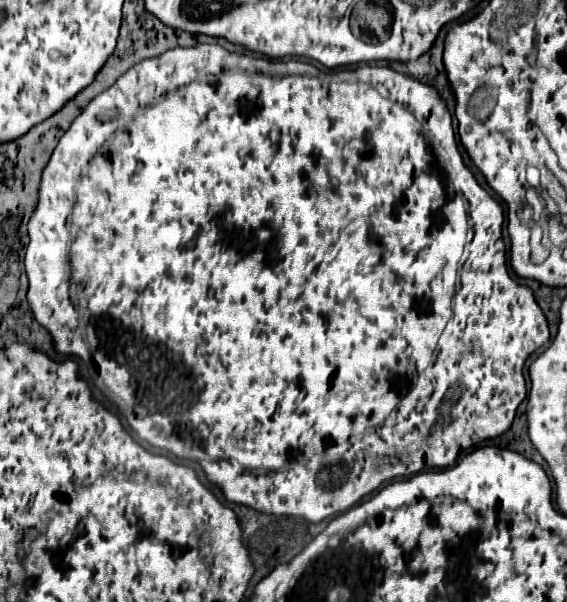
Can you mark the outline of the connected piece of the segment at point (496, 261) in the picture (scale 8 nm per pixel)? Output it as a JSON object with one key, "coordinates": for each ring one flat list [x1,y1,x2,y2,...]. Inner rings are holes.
{"coordinates":[[195,45,195,47,187,47,187,49,183,49,183,47,177,47,177,49,171,49,171,51,165,51,165,53,163,53,163,55,159,55,159,57,153,57,153,59,145,59,145,61,141,61,141,63,137,63,137,65,133,65,133,67,131,67,131,69,129,69,129,71,127,71,127,73,123,73,123,75,121,75,121,77,119,77,119,79,117,79,117,81,115,81,115,83,113,83,113,85,111,85,111,87,109,87,109,89,107,89,107,91,103,91,103,93,101,93,101,95,97,95,97,97,95,97,95,99,93,99,93,101,91,101,91,103,89,103,89,105,87,105,87,109,83,109,83,113,81,113,81,115,79,115,79,116,78,116,78,117,77,117,77,118,76,118,76,119,75,119,75,120,74,120,74,121,73,121,73,123,72,123,72,124,71,124,71,126,70,126,70,128,69,128,69,129,68,129,68,130,67,130,67,131,66,131,66,132,65,132,65,133,64,133,64,135,63,135,63,136,62,136,62,137,61,137,61,139,59,139,59,143,57,143,57,147,55,147,55,151,53,151,53,155,51,155,51,159,49,159,49,163,47,163,47,167,45,167,45,171,43,171,43,181,41,181,41,187,39,187,39,205,37,205,37,209,35,209,35,213,33,213,33,217,31,217,31,218,30,218,30,220,29,220,29,223,28,223,28,235,29,235,29,239,30,239,30,241,29,241,29,244,28,244,28,245,27,245,27,247,26,247,26,252,25,252,25,269,27,269,27,277,29,277,29,293,27,293,27,299,29,299,29,305,31,305,31,309,33,309,33,313,35,313,35,319,37,319,37,321,39,321,39,323,41,323,41,325,43,325,43,327,45,327,45,329,47,329,47,331,49,331,49,333,51,333,51,335,53,335,53,341,55,341,55,349,57,349,57,351,59,351,59,353,65,353,65,355,77,355,77,357,81,357,81,359,85,359,85,361,89,361,89,355,87,355,87,345,85,345,85,337,83,337,83,325,81,325,81,319,83,319,83,317,87,317,87,325,93,325,93,329,95,329,95,335,97,335,97,341,99,341,99,347,97,347,97,349,99,349,99,351,103,351,103,353,105,353,105,355,109,355,109,357,113,357,113,359,115,359,115,361,117,361,117,363,121,363,121,365,123,365,123,367,127,367,127,371,129,371,129,375,131,375,131,387,133,387,133,399,119,399,119,397,111,397,111,399,115,399,115,401,117,401,117,403,121,403,121,405,119,405,119,411,121,411,121,413,123,413,123,415,125,415,125,419,127,419,127,423,129,423,129,425,131,425,131,429,133,429,133,431,135,431,135,433,137,433,137,437,139,437,139,439,141,439,141,441,147,441,147,443,149,443,149,445,153,445,153,447,161,447,161,449,167,449,167,451,171,451,171,453,175,453,175,455,177,455,177,457,181,457,181,459,195,459,195,461,197,461,197,463,199,463,199,465,201,465,201,467,203,467,203,471,205,471,205,473,207,473,207,477,209,477,209,481,213,481,213,483,217,483,217,485,219,485,219,487,221,487,221,489,223,489,223,495,225,495,225,499,227,499,227,501,233,501,233,503,241,503,241,505,247,505,247,507,253,507,253,509,257,509,257,511,263,511,263,513,273,513,273,515,297,515,297,517,305,517,305,519,309,519,309,521,313,521,313,523,319,523,319,521,323,521,323,519,327,519,327,517,331,517,331,515,335,515,335,513,343,513,343,511,347,511,347,509,349,509,349,507,353,507,353,505,355,505,355,503,359,503,359,501,361,501,361,499,363,499,363,497,367,497,367,495,371,495,371,493,373,493,373,491,375,491,375,489,379,489,379,487,381,487,381,485,383,485,383,483,387,483,387,481,391,481,391,479,395,479,395,477,405,477,405,475,411,475,411,473,419,473,419,471,423,471,423,469,433,469,433,467,449,467,449,465,453,465,453,463,455,463,455,459,457,459,457,455,461,455,461,453,463,453,463,451,469,451,469,449,471,449,471,447,475,447,475,445,479,445,479,443,481,443,481,441,485,441,485,439,495,439,495,437,499,437,499,435,503,435,503,433,505,433,505,431,507,431,507,429,509,429,509,427,511,427,511,423,513,423,513,419,515,419,515,411,517,411,517,407,519,407,519,405,521,405,521,401,523,401,523,399,525,399,525,397,527,397,527,383,525,383,525,375,523,375,523,365,525,365,525,361,527,361,527,359,529,359,529,355,533,355,533,353,535,353,535,351,537,351,537,349,541,349,541,347,543,347,543,345,547,345,547,343,549,343,549,339,551,339,551,335,549,335,549,325,547,325,547,319,545,319,545,315,543,315,543,311,541,311,541,307,539,307,539,305,537,305,537,301,535,301,535,297,533,297,533,293,531,293,531,289,527,289,527,287,521,287,521,285,519,285,519,283,517,283,517,281,515,281,515,279,513,279,513,277,511,277,511,275,509,275,509,269,507,269,507,249,505,249,505,241,503,241,503,211,501,211,501,205,499,205,499,203,497,203,497,201,495,201,495,199,493,199,493,197,491,197,491,195,489,195,489,193,487,193,487,191,483,191,483,189,481,189,481,187,479,187,479,183,477,183,477,181,475,181,475,177,473,177,473,173,471,173,471,171,469,171,469,169,467,169,467,167,465,167,465,165,463,165,463,159,461,159,461,153,459,153,459,145,457,145,457,141,455,141,455,131,453,131,453,127,451,127,451,113,449,113,449,109,447,109,447,105,445,105,445,101,443,101,443,99,441,99,441,97,439,97,439,93,437,93,437,91,435,91,435,89,433,89,433,87,429,87,429,85,423,85,423,83,419,83,419,81,417,81,417,79,415,79,415,77,411,77,411,75,403,75,403,73,397,73,397,71,393,71,393,69,391,69,391,68,390,68,390,67,386,67,386,66,380,66,380,67,378,67,378,66,372,66,372,67,371,67,371,66,370,66,370,65,361,65,361,66,358,66,358,67,356,67,356,68,355,68,355,69,351,69,351,70,349,70,349,69,343,69,343,71,339,71,339,73,331,73,331,74,329,74,329,73,325,73,325,72,324,72,324,74,323,74,323,73,322,73,322,72,321,72,321,71,320,71,320,70,318,70,318,69,317,69,317,68,316,68,316,67,314,67,314,66,313,66,313,65,312,65,312,64,310,64,310,63,307,63,307,62,302,62,302,61,300,61,300,60,296,60,296,59,272,59,272,60,271,60,271,58,270,58,270,57,268,57,268,56,258,56,258,55,257,55,257,56,255,56,255,55,252,55,252,54,253,54,253,53,250,53,250,52,245,52,245,53,235,53,235,52,230,52,230,51,228,51,228,50,226,50,226,49,225,49,225,48,223,48,223,47,221,47,221,45],[463,179,467,179,467,197,463,197,463,187,465,187,465,183,463,183],[469,229,473,229,473,239,471,239,471,243,467,243,467,237,469,237],[71,281,73,281,73,283,75,283,75,285,77,285,77,301,71,301]]}

